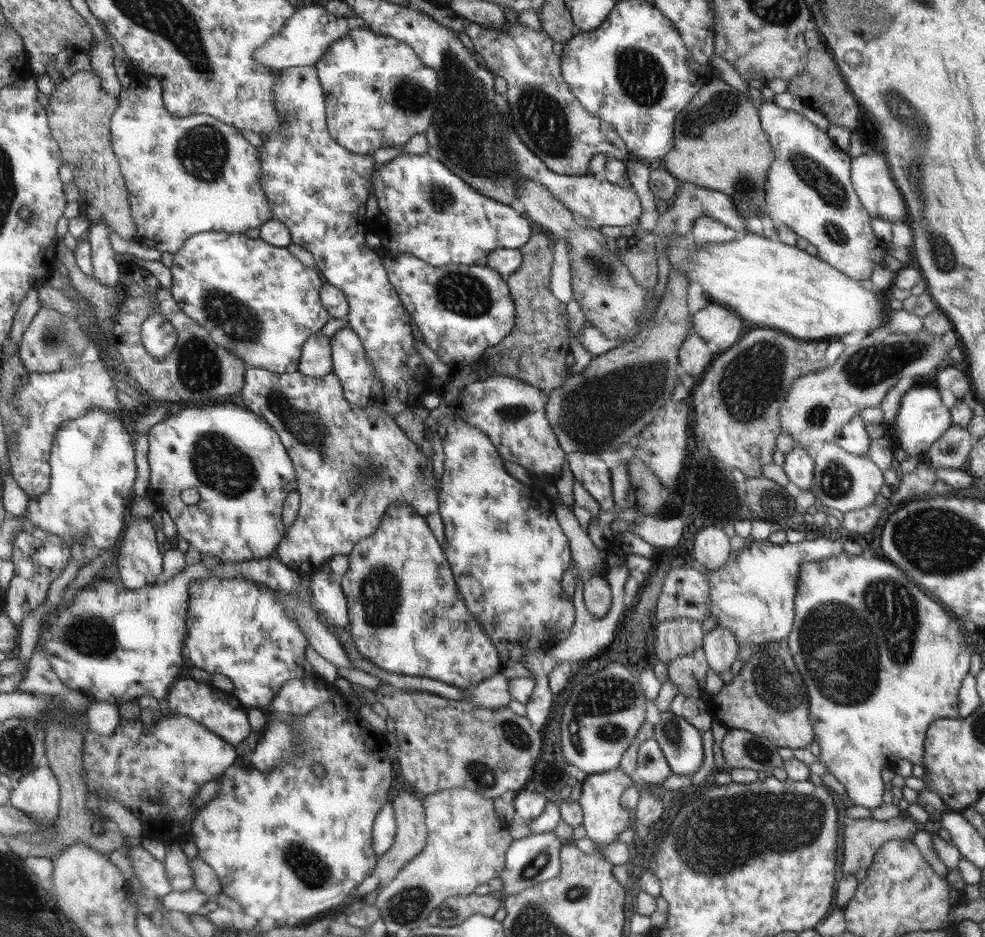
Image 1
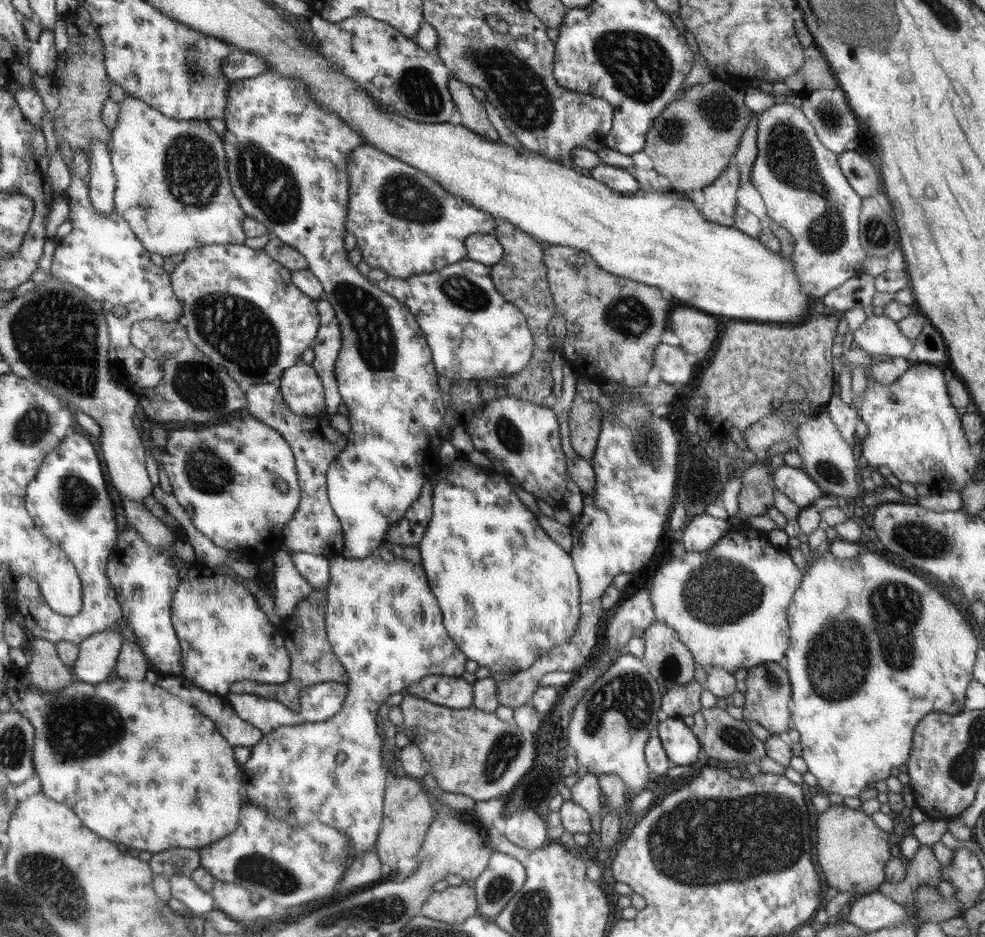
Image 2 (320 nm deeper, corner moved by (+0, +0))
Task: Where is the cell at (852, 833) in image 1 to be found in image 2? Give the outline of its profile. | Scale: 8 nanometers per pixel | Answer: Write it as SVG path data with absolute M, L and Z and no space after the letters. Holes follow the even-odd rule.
M831 804L819 815L816 862L822 868L826 884L838 892L854 892L857 896L878 891L887 878L885 866L892 857L890 834L881 830L872 816L845 804Z

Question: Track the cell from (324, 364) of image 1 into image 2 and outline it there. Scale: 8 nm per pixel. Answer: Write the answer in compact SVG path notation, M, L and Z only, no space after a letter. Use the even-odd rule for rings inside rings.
M302 360L284 371L279 390L294 414L314 416L327 409L326 390L319 373Z

